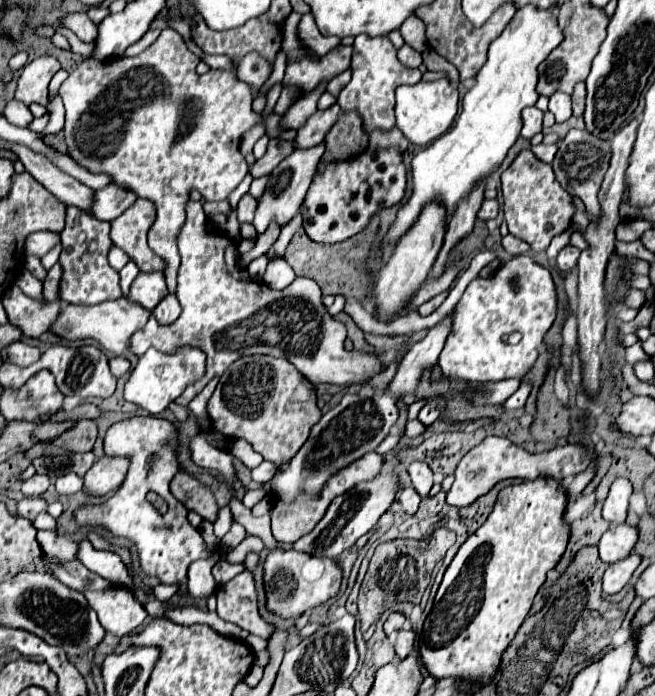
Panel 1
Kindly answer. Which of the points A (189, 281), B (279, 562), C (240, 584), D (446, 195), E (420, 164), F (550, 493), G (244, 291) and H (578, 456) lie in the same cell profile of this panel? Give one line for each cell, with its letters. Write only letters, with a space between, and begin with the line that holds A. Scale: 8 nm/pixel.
A G
B
C
D E
F
H

